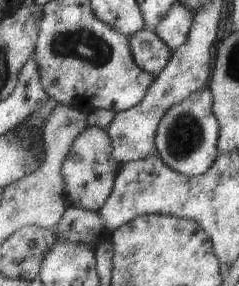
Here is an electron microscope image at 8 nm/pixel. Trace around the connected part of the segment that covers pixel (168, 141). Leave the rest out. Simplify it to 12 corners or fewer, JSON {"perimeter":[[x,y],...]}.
{"perimeter":[[195,92],[159,124],[160,158],[207,174],[220,155],[214,94]]}

